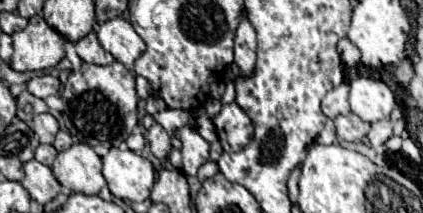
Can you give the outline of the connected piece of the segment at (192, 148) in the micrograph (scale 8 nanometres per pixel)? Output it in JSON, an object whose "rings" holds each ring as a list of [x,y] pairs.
{"rings":[[[195,126],[179,128],[179,130],[175,130],[175,136],[183,144],[183,148],[181,148],[183,168],[181,170],[185,174],[189,174],[189,176],[195,176],[197,170],[199,170],[199,166],[209,160],[209,142],[199,136],[199,132],[197,132]]]}

